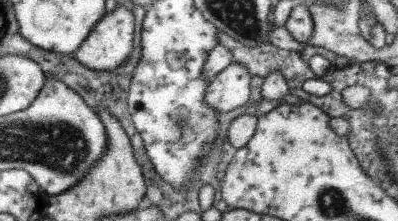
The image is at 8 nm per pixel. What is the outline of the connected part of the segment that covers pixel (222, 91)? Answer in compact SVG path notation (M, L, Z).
M234 62L210 80L205 100L218 113L236 110L250 100L253 78L246 66Z

